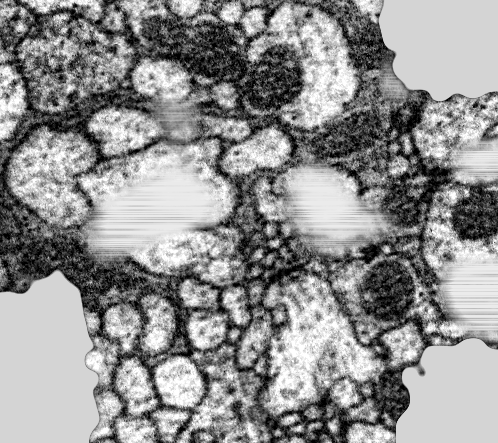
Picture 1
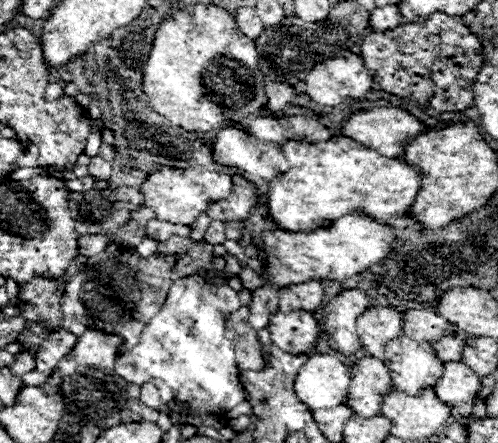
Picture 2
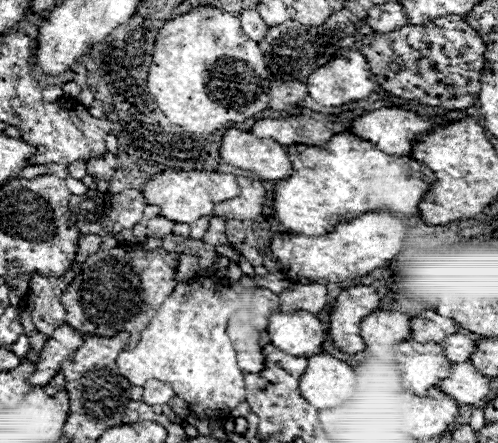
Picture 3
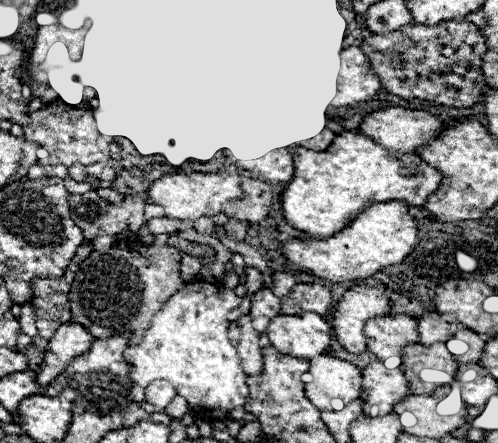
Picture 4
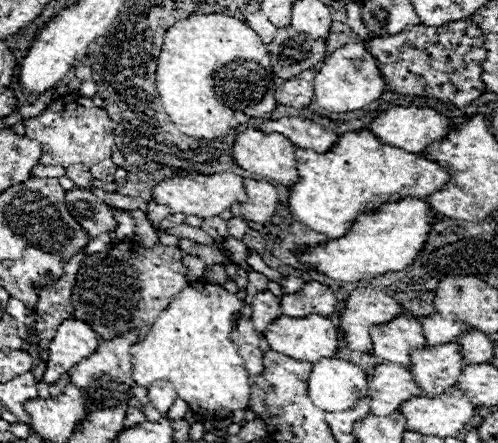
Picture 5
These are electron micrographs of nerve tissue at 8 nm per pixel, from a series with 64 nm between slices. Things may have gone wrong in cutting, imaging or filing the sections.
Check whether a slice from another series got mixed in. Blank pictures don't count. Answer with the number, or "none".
none

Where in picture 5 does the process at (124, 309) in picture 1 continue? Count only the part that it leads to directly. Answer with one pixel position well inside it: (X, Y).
(393, 344)

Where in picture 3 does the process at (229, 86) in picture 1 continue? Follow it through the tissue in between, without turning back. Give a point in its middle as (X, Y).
(284, 94)

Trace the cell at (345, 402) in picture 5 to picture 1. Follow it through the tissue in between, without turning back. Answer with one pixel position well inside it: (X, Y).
(179, 384)

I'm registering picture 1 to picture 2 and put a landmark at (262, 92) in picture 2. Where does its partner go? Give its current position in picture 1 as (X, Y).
(235, 92)

